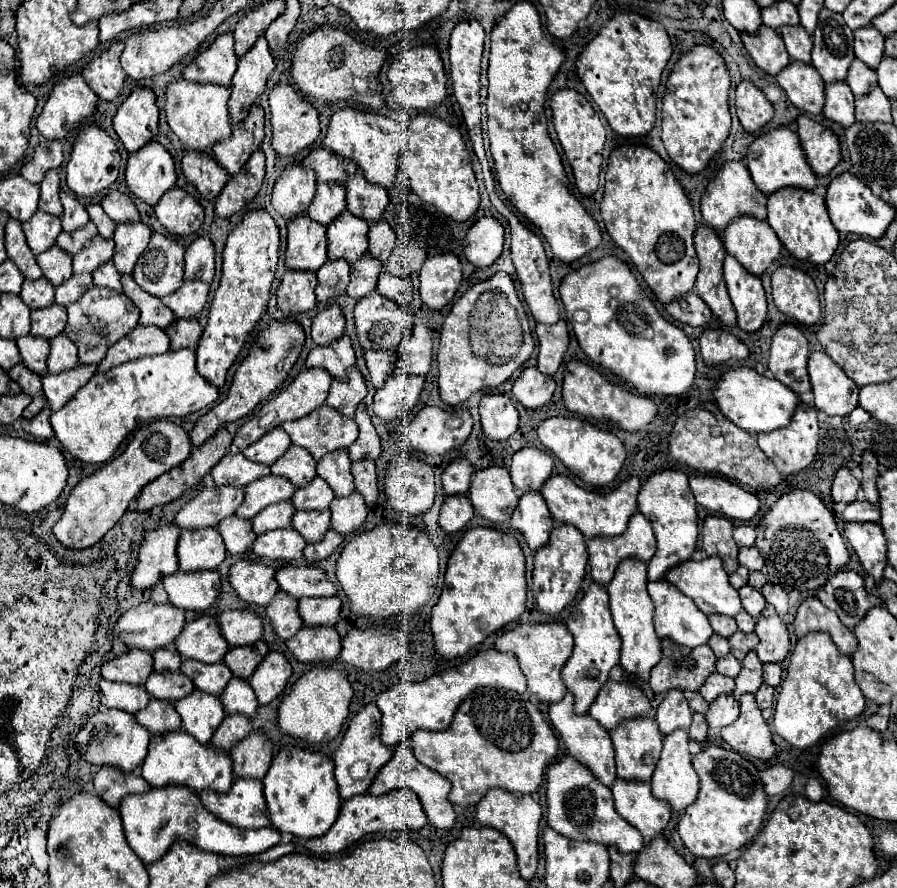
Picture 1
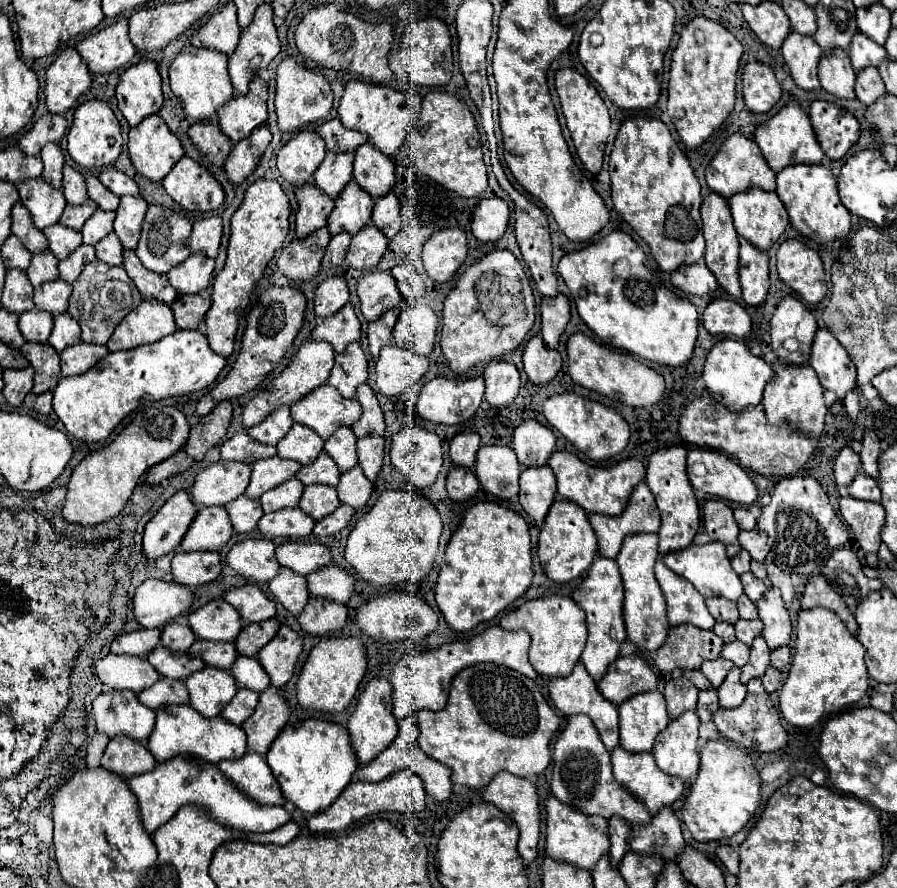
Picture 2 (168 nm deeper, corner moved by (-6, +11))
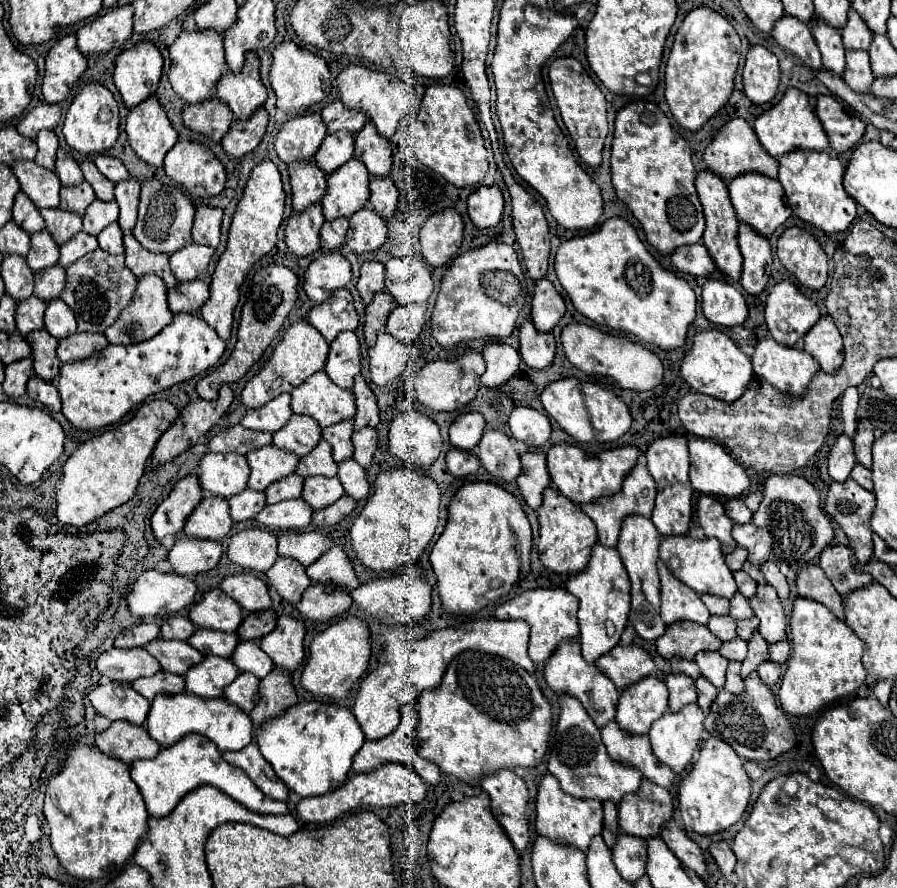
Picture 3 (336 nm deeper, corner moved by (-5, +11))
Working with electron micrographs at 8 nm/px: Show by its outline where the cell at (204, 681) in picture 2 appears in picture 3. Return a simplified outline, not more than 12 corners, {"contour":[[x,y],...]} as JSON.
{"contour":[[205,657],[187,675],[187,693],[219,699],[239,669]]}

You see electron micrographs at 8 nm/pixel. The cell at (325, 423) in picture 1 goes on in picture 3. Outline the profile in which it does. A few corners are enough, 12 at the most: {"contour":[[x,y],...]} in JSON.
{"contour":[[325,371],[291,391],[291,409],[321,429],[355,417],[353,391]]}

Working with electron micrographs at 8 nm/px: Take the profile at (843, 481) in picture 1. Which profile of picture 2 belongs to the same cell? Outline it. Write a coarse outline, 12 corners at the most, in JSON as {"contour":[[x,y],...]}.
{"contour":[[850,445],[834,461],[838,485],[850,485],[862,465]]}

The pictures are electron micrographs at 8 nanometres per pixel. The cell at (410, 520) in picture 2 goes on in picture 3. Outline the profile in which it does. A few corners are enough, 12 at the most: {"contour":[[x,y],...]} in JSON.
{"contour":[[411,469],[379,473],[351,525],[357,559],[397,571],[439,523],[439,487]]}

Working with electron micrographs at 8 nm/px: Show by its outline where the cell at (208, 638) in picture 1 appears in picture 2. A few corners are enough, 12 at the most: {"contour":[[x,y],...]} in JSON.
{"contour":[[224,599],[190,613],[192,631],[208,641],[234,641],[240,613]]}

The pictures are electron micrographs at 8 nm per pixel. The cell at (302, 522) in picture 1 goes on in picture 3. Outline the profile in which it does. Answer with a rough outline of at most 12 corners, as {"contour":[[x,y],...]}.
{"contour":[[309,477],[301,497],[319,511],[345,495],[337,477]]}

